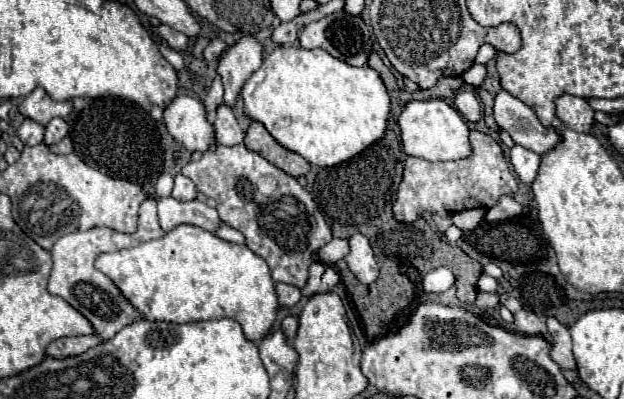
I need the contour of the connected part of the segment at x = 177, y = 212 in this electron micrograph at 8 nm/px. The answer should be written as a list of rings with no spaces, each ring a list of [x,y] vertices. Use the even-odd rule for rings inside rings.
[[[160,198],[158,200],[158,218],[160,218],[160,226],[166,232],[180,224],[194,224],[208,232],[216,232],[224,224],[216,212],[216,208],[210,208],[198,200],[180,202],[174,198]]]

